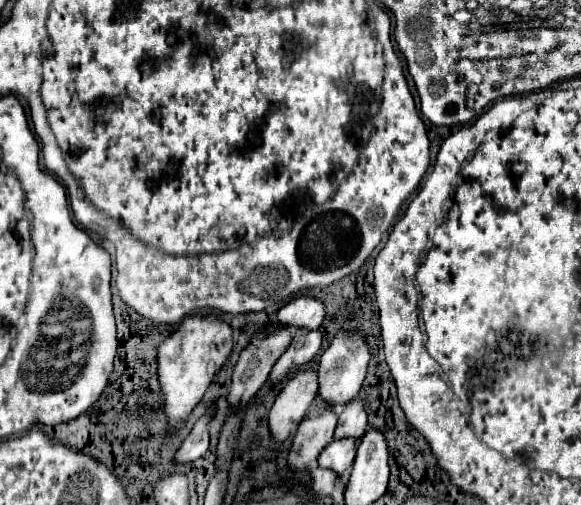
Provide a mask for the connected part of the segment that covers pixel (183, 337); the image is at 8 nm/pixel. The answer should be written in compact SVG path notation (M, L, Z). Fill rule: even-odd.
M190 315L158 347L158 375L168 413L168 429L186 421L208 389L214 373L222 367L232 351L232 327L216 315Z

